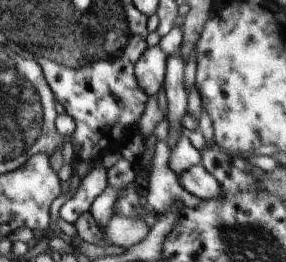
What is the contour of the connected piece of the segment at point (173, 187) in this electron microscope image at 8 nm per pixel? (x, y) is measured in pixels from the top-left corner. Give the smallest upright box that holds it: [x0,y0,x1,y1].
[147,140,202,213]

